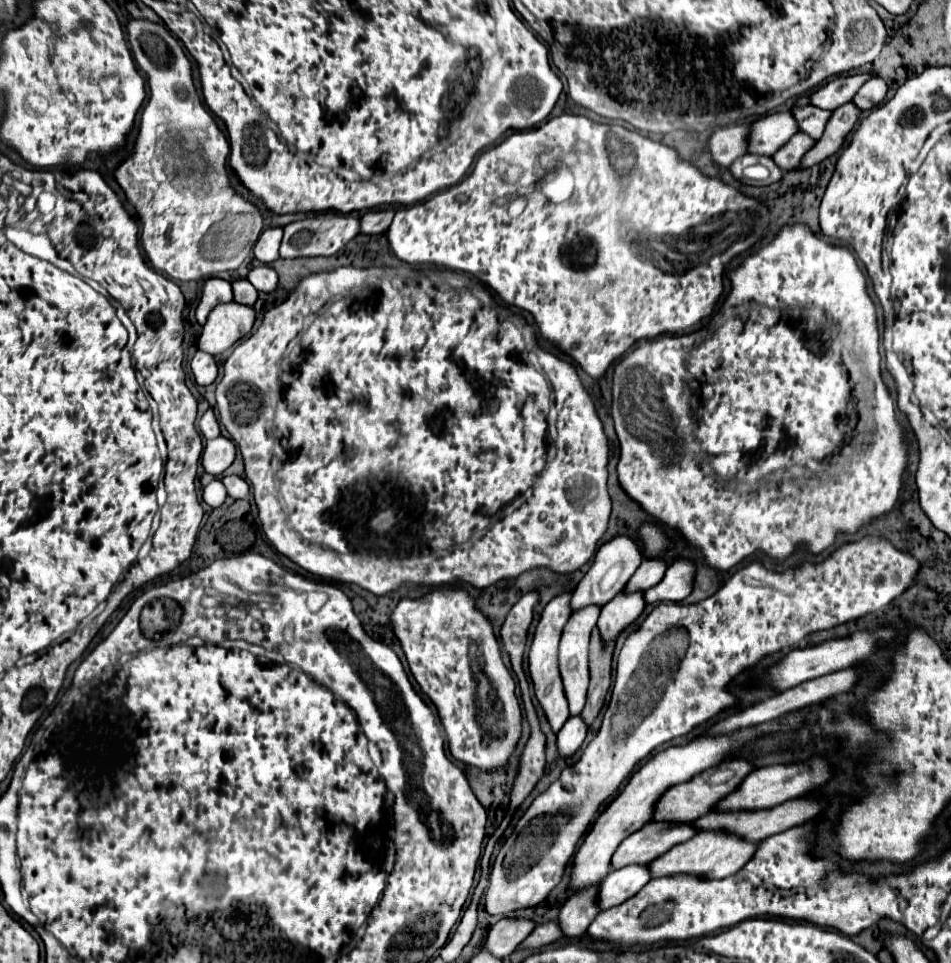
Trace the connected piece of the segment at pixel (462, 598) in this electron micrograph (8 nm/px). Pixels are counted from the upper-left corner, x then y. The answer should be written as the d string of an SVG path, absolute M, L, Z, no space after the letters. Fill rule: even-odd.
M445 587L417 599L403 597L391 613L391 627L421 691L431 693L429 699L437 707L451 755L487 773L505 767L521 739L521 705L515 697L515 679L503 663L493 625L477 609L477 601L469 591ZM485 731L493 731L493 739L485 739Z

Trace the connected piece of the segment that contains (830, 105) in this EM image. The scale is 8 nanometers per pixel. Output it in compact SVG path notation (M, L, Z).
M857 73L857 75L831 79L823 89L817 89L811 95L811 105L833 111L833 109L849 103L853 99L853 95L857 95L857 91L861 89L861 83L865 83L871 77L875 77L875 73Z

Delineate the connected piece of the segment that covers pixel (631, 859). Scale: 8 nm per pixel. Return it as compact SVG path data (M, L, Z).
M653 823L631 833L615 851L611 865L621 869L631 863L651 863L671 847L685 843L697 833L693 823Z

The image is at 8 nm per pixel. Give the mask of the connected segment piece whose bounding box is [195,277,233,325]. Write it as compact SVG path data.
M217 277L207 279L199 305L197 305L197 311L195 311L197 321L203 325L207 321L207 315L213 311L213 307L217 307L219 303L229 303L229 301L233 301L231 283L225 279L217 279Z

